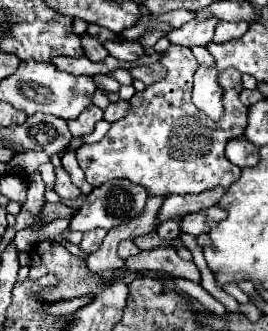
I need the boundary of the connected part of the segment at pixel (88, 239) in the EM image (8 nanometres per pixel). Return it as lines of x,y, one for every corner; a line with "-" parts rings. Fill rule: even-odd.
105,229
87,231
87,233
83,233
83,241
81,241
79,247
81,247
83,251
87,251
87,253
93,253
93,251
97,251
97,249
101,247
101,241
103,241
105,235
107,235

